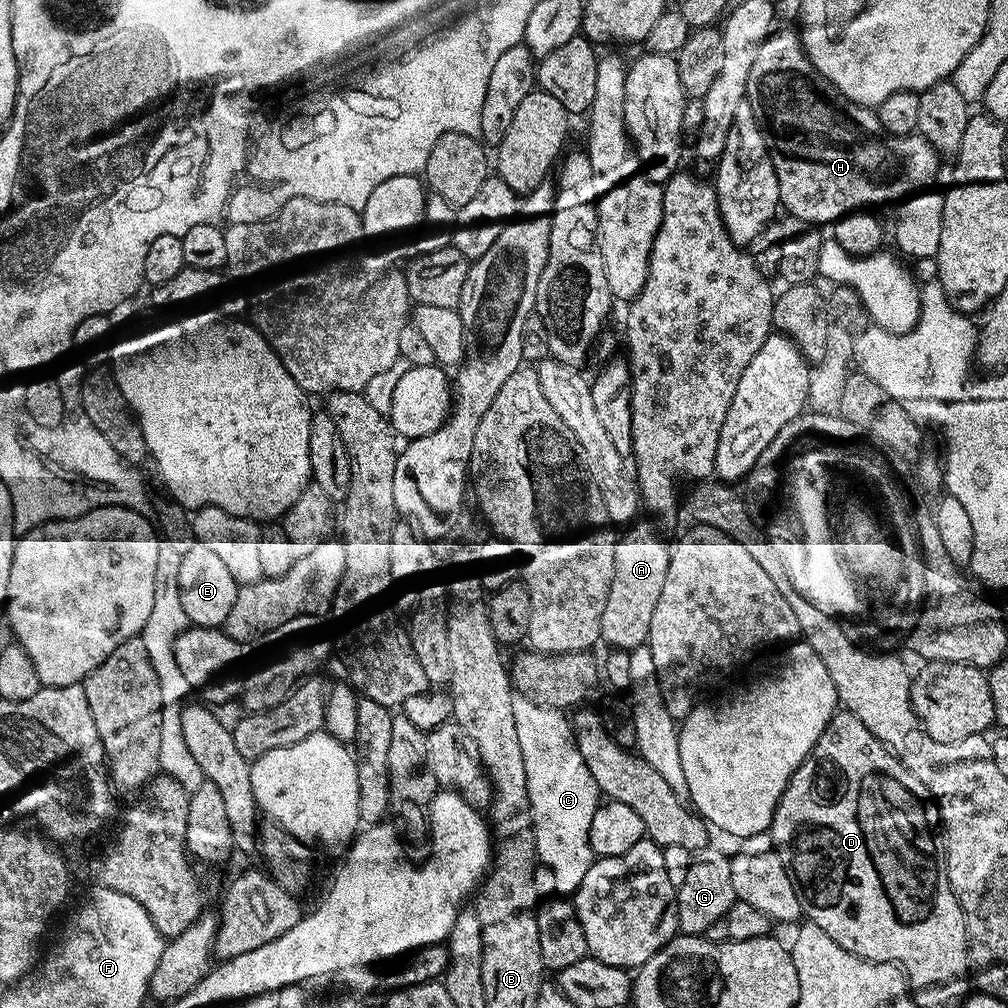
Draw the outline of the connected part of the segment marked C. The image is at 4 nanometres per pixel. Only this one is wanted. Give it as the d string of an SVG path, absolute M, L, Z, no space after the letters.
M516 698L512 701L512 713L518 746L522 749L523 766L526 767L527 800L530 802L537 859L554 875L555 893L568 898L575 895L596 856L589 844L589 832L594 814L602 802L600 788L582 762L581 752L575 746L571 721L563 711L534 706L529 700Z

